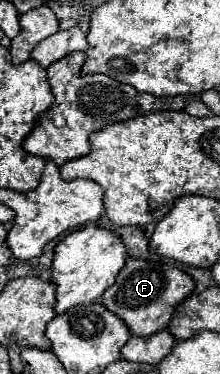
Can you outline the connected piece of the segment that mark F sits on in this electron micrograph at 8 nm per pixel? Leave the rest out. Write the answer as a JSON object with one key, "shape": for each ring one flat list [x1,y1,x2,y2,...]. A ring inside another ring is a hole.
{"shape":[[127,259,125,267,119,271,115,283,101,295,105,309,113,311,123,319,135,337,149,337,169,325,175,305,179,305,191,291,193,279,167,261,145,261,145,259]]}

